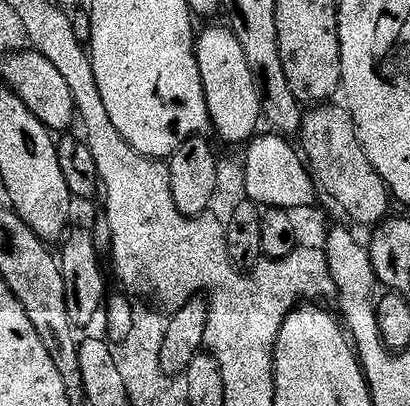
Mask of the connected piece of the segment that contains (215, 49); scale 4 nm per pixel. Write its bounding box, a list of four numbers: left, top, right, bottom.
[196,26,262,144]

